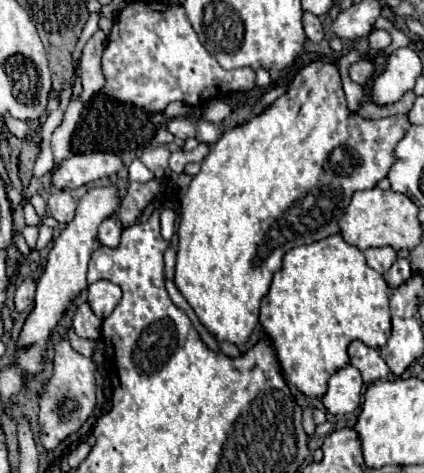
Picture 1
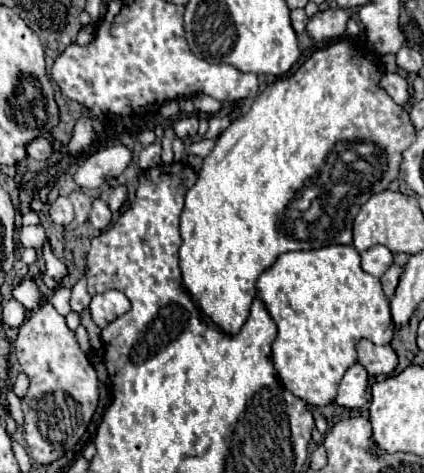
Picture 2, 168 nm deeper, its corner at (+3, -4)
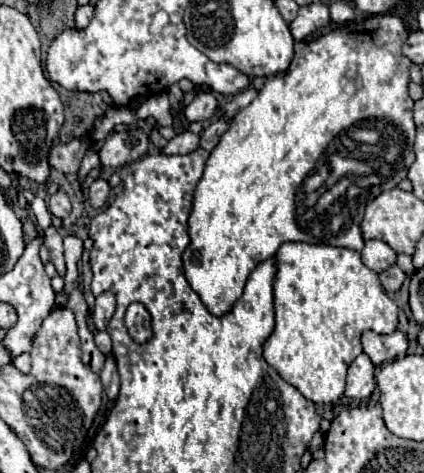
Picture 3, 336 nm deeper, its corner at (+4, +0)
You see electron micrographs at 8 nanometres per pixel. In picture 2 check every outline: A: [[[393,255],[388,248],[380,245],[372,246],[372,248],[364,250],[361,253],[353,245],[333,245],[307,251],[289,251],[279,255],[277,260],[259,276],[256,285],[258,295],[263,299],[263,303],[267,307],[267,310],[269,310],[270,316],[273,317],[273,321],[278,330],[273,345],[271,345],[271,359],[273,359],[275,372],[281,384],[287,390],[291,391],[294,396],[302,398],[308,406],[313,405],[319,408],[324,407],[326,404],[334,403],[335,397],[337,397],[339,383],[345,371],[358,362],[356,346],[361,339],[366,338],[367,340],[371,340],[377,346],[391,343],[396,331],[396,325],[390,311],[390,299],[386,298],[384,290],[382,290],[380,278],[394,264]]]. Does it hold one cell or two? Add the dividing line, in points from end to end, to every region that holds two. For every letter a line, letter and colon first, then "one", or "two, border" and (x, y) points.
A: two, border (360, 253), (360, 265), (367, 272), (379, 278)

